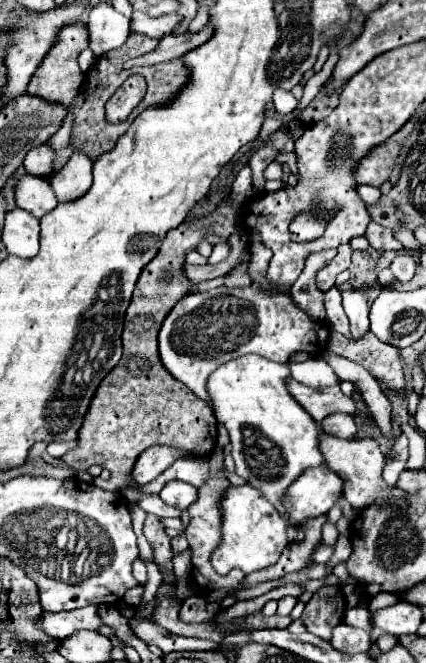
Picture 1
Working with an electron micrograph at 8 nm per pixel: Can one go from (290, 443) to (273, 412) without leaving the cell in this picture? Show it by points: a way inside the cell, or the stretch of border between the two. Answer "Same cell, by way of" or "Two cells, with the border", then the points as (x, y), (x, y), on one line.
Same cell, by way of (279, 428)

